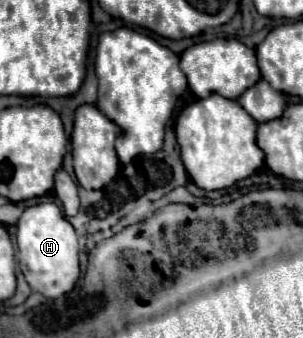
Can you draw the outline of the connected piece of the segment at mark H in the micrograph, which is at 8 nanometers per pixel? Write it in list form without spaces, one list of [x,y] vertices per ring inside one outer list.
[[[40,203],[28,207],[18,219],[16,243],[20,269],[32,287],[32,291],[42,293],[44,297],[56,299],[74,289],[80,277],[80,259],[78,259],[78,235],[74,227],[64,217],[62,209],[56,203]]]

